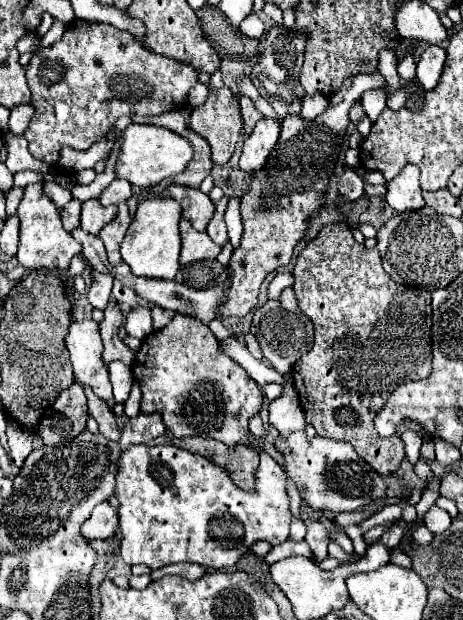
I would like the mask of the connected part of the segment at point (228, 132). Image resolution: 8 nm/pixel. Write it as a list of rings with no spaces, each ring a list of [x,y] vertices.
[[[222,86],[218,90],[208,90],[208,98],[202,106],[194,108],[190,114],[190,128],[200,134],[204,140],[208,140],[212,150],[212,162],[214,164],[226,164],[230,156],[234,154],[234,148],[238,144],[238,138],[242,134],[242,116],[240,116],[240,104],[234,98],[232,90],[228,86]]]

